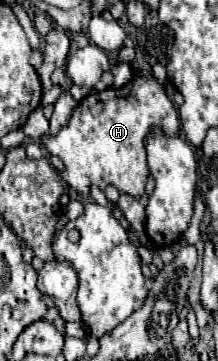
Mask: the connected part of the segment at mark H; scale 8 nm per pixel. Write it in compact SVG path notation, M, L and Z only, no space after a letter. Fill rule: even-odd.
M139 71L117 91L109 87L83 97L69 123L63 125L57 135L45 133L41 143L49 155L55 155L65 163L61 177L77 193L89 195L89 185L97 185L99 189L115 185L121 193L129 193L139 199L145 193L149 177L143 139L145 133L157 125L161 125L169 135L179 135L179 115L175 105L149 73Z

